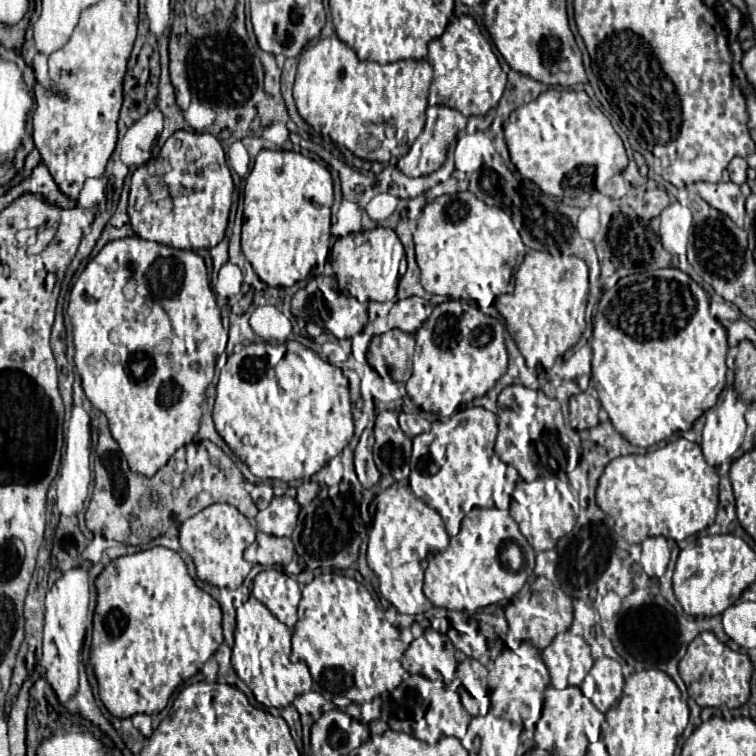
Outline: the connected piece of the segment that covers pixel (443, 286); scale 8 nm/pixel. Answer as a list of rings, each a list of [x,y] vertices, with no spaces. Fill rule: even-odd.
[[[469,191],[455,195],[441,195],[425,205],[413,241],[415,241],[417,265],[421,269],[421,285],[427,293],[449,295],[453,299],[473,299],[477,301],[483,313],[499,317],[499,313],[495,311],[495,297],[513,291],[513,269],[515,265],[519,265],[519,259],[527,253],[527,247],[521,241],[519,231],[515,229],[511,217],[503,209],[485,205]]]

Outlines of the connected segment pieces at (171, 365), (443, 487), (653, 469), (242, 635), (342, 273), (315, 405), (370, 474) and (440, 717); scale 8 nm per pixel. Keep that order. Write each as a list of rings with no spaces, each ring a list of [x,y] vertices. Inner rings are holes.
[[[139,237],[109,241],[77,277],[71,289],[69,315],[73,323],[75,365],[81,375],[85,395],[89,397],[91,405],[103,411],[109,419],[111,435],[121,447],[129,469],[133,473],[153,477],[161,467],[167,465],[179,447],[195,439],[199,431],[205,389],[211,383],[215,371],[223,325],[215,295],[207,281],[205,261],[193,251],[181,251]],[[131,279],[135,281],[133,295],[125,291],[127,281]],[[143,297],[159,303],[169,315],[171,337],[163,337],[163,341],[143,341],[143,333],[139,333],[135,325],[127,325],[131,309],[135,309],[137,301]]]
[[[467,407],[457,411],[449,421],[435,421],[431,425],[433,443],[429,445],[427,453],[429,461],[423,463],[423,453],[415,453],[415,463],[411,461],[411,489],[417,493],[429,507],[433,507],[445,523],[449,535],[459,533],[461,519],[471,511],[471,507],[496,507],[502,510],[509,509],[511,494],[519,479],[517,470],[496,458],[494,445],[497,437],[497,415],[483,409],[483,407]],[[441,447],[443,459],[435,453]],[[439,461],[439,463],[437,463]],[[433,471],[435,475],[429,475]]]
[[[680,437],[645,455],[613,459],[597,487],[597,505],[621,525],[627,543],[643,543],[647,537],[663,535],[679,542],[713,525],[719,503],[719,475],[707,465],[697,443]]]
[[[249,597],[237,609],[235,645],[231,665],[235,673],[253,691],[257,702],[265,707],[283,709],[301,693],[311,691],[311,673],[305,663],[291,663],[291,631],[255,597]]]
[[[389,227],[361,231],[337,239],[330,251],[330,263],[339,287],[347,289],[359,302],[385,302],[395,299],[399,284],[399,267],[407,266],[405,251],[397,233]]]
[[[297,341],[285,343],[285,355],[275,367],[269,363],[265,343],[247,343],[235,349],[235,353],[229,355],[227,365],[221,369],[213,421],[217,433],[255,477],[291,483],[295,479],[315,475],[329,459],[341,455],[349,445],[353,437],[349,381],[339,367],[323,361],[315,351]]]
[[[366,428],[354,450],[354,469],[363,487],[373,487],[381,478],[373,460],[372,448],[375,443],[373,430]]]
[[[433,681],[433,689],[429,693],[429,705],[425,711],[425,727],[427,737],[423,737],[427,743],[435,743],[445,735],[453,735],[461,740],[465,737],[471,715],[463,709],[459,695],[443,681]]]

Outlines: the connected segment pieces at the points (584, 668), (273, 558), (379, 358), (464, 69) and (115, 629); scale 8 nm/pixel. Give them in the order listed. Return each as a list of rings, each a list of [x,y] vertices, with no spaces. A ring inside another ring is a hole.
[[[571,631],[559,633],[553,643],[543,649],[543,661],[549,669],[551,685],[555,689],[581,685],[593,667],[593,657],[587,641],[579,635],[573,635]]]
[[[257,533],[257,543],[255,539],[255,542],[244,551],[244,558],[254,565],[285,567],[295,555],[291,539],[285,539],[285,537]]]
[[[392,329],[372,338],[367,360],[383,378],[406,382],[412,373],[412,356],[415,352],[413,334]]]
[[[461,15],[451,21],[439,41],[429,43],[429,63],[435,69],[428,95],[428,105],[445,105],[461,111],[465,117],[485,115],[497,107],[507,75],[501,71],[501,65],[491,51],[489,41],[481,35],[479,25],[471,15]]]
[[[151,547],[147,551],[113,559],[97,577],[95,585],[97,601],[93,617],[91,665],[97,675],[101,701],[111,715],[121,719],[137,713],[161,713],[175,689],[189,677],[197,675],[203,663],[223,643],[219,603],[195,585],[179,553],[167,547]]]

